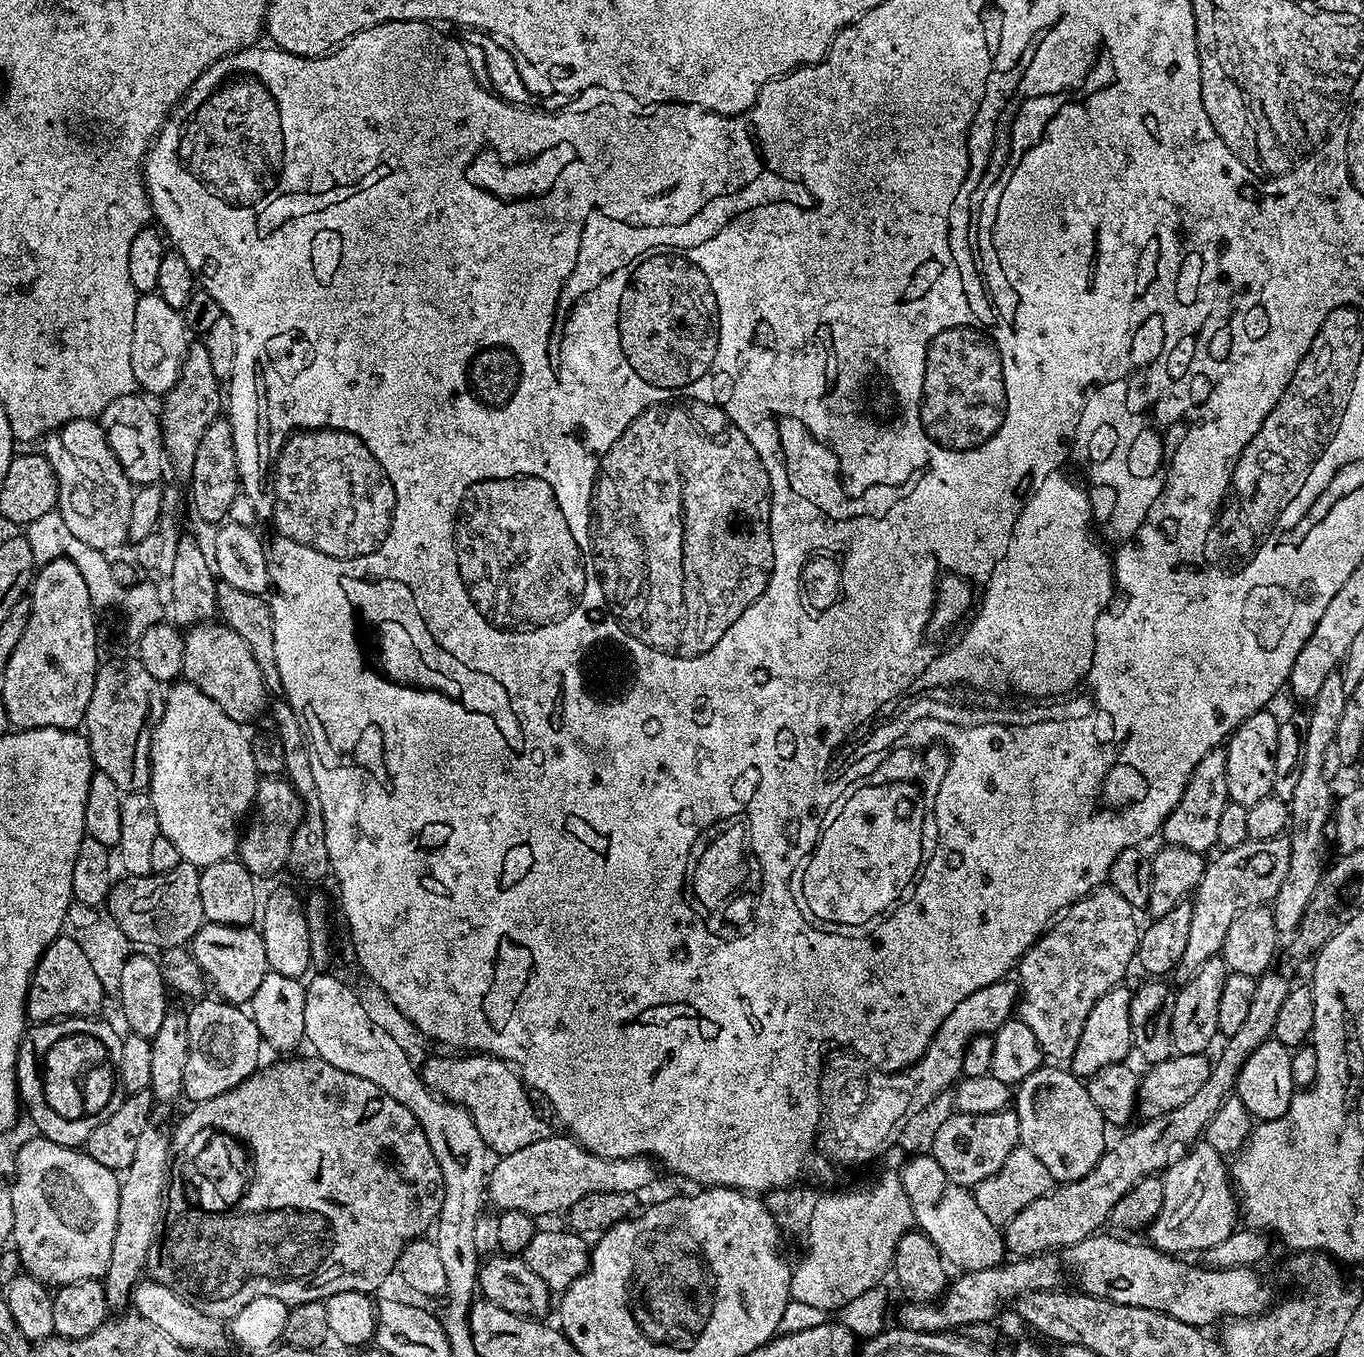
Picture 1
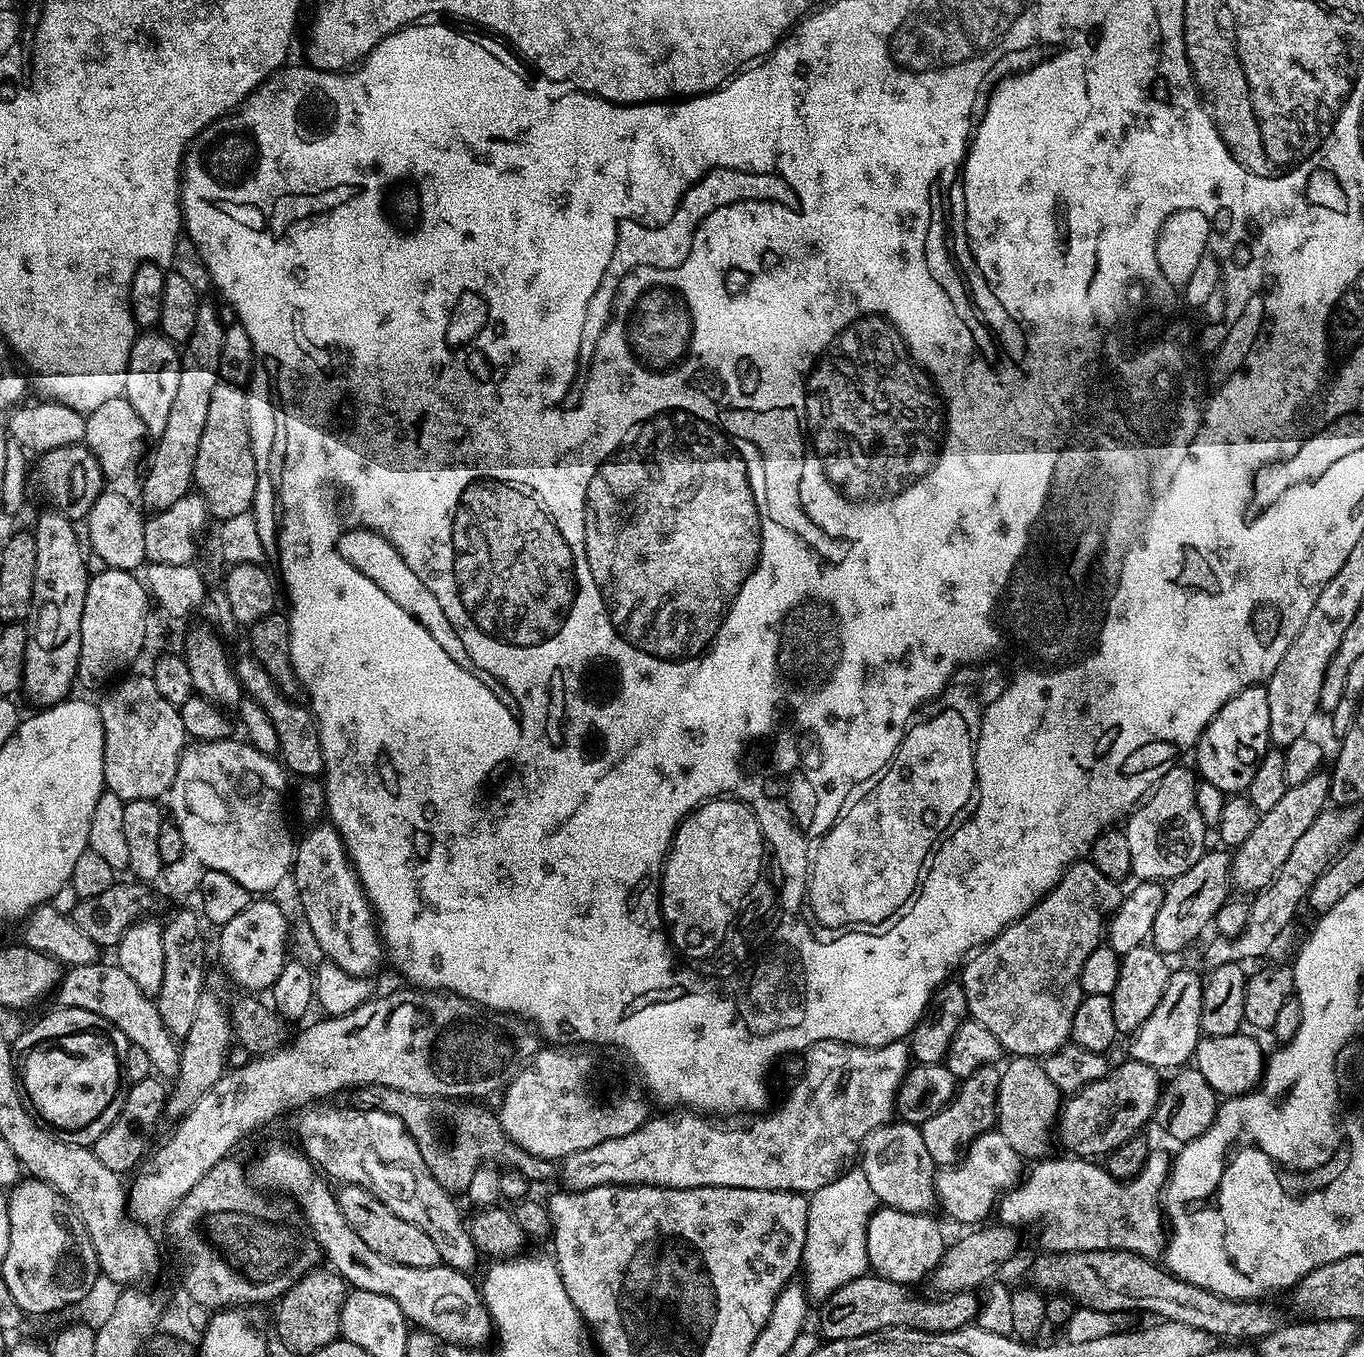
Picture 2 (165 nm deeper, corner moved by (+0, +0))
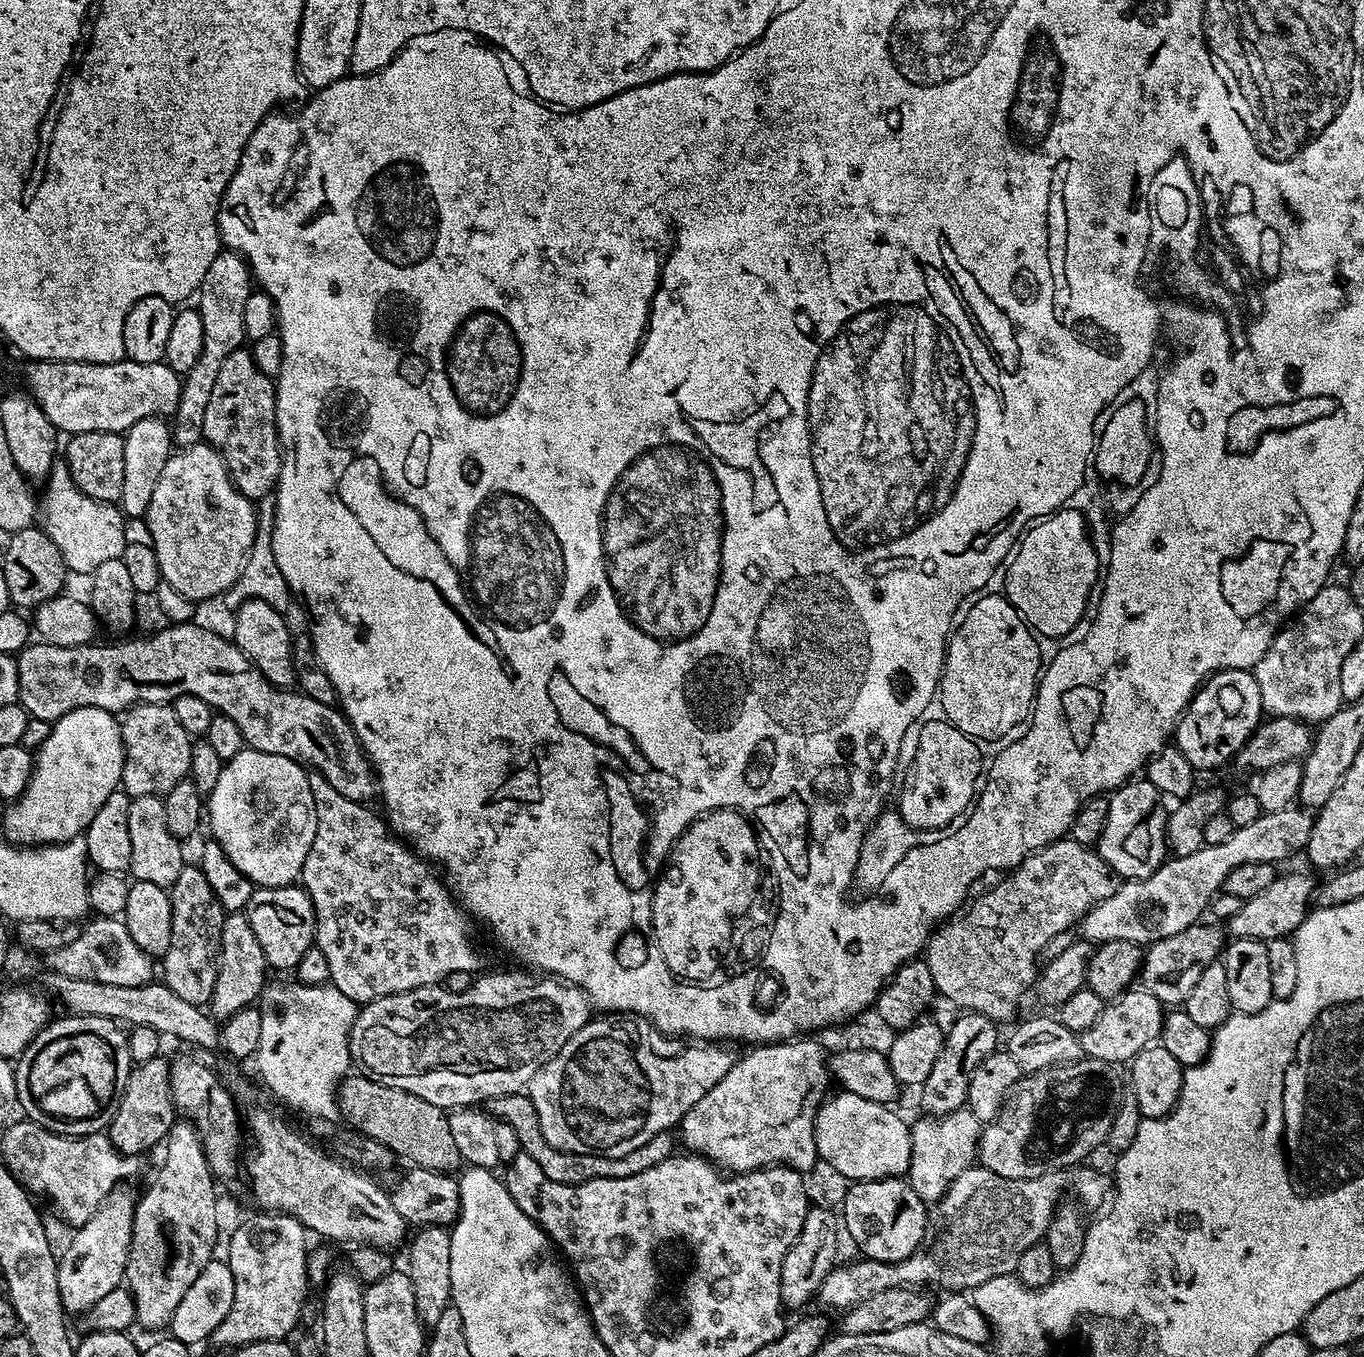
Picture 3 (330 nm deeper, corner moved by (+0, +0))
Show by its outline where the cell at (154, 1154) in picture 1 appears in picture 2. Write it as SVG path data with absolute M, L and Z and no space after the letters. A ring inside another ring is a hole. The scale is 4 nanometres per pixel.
M205 990L202 998L198 998L198 1007L194 1010L194 1023L190 1026L190 1034L182 1037L180 1044L180 1069L174 1077L173 1086L168 1092L166 1105L167 1115L183 1118L206 1094L220 1081L226 1071L224 1063L228 1060L228 1047L234 1044L232 1023L229 1020L229 1009L220 1001L220 996L212 990Z

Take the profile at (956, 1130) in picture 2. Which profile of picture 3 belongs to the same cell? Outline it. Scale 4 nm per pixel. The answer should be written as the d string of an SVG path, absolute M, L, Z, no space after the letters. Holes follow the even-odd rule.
M965 1011L957 1015L952 1025L947 1026L941 1050L928 1074L920 1086L920 1106L925 1115L932 1118L947 1116L965 1107L968 1098L969 1080L973 1070L982 1060L994 1054L998 1042L998 1024L982 1013Z

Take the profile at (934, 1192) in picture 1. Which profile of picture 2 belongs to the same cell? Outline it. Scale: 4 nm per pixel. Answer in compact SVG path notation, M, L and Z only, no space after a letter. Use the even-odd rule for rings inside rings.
M889 1122L870 1130L858 1153L859 1163L881 1205L907 1212L933 1211L937 1207L934 1177L938 1165L930 1158L919 1127L910 1123Z

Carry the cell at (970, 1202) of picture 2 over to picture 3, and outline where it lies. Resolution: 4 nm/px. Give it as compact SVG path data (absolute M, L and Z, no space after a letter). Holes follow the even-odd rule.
M965 1106L947 1116L939 1118L921 1118L911 1125L912 1149L910 1166L906 1179L911 1184L914 1194L924 1200L925 1205L932 1206L948 1192L948 1187L967 1170L978 1156L978 1145L982 1123Z

